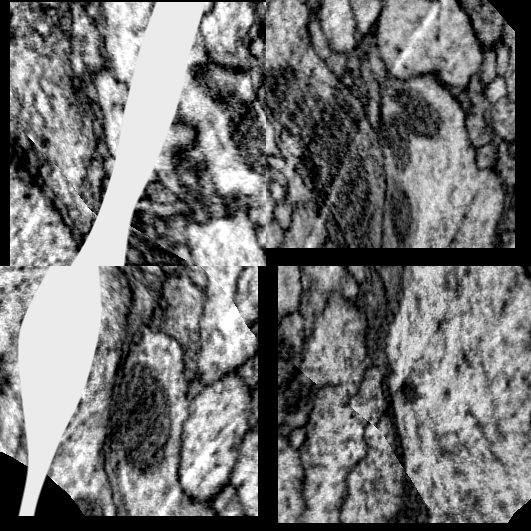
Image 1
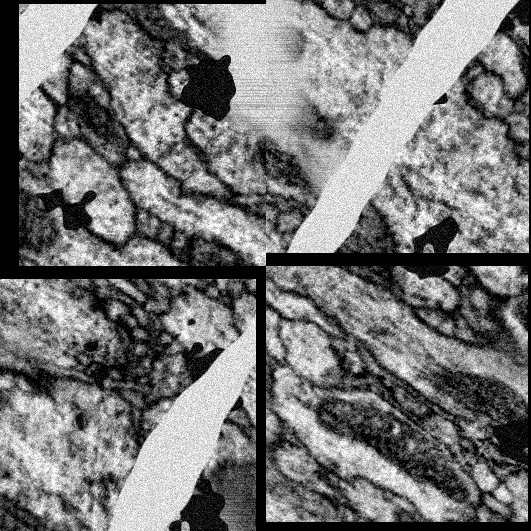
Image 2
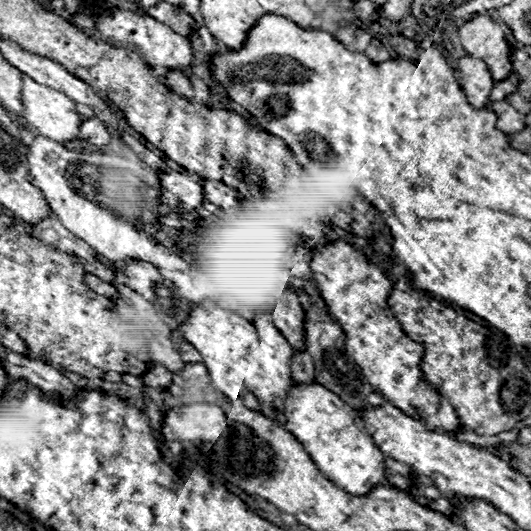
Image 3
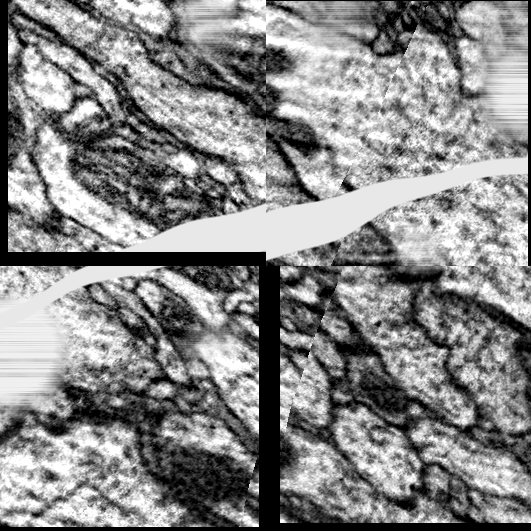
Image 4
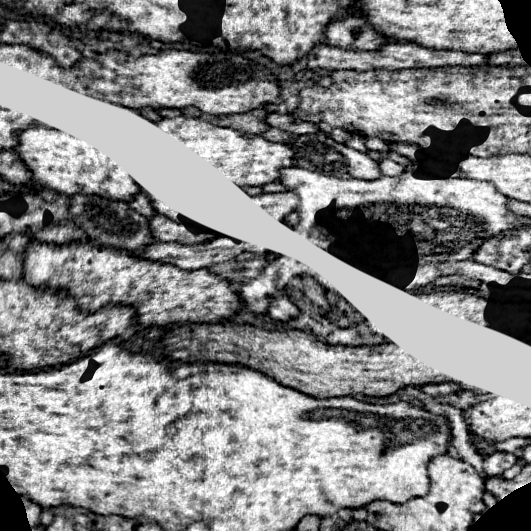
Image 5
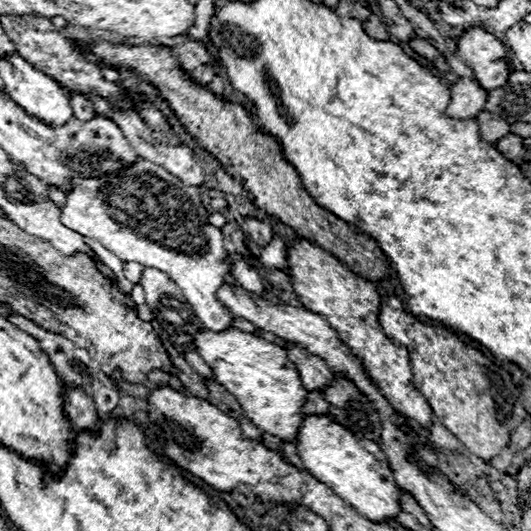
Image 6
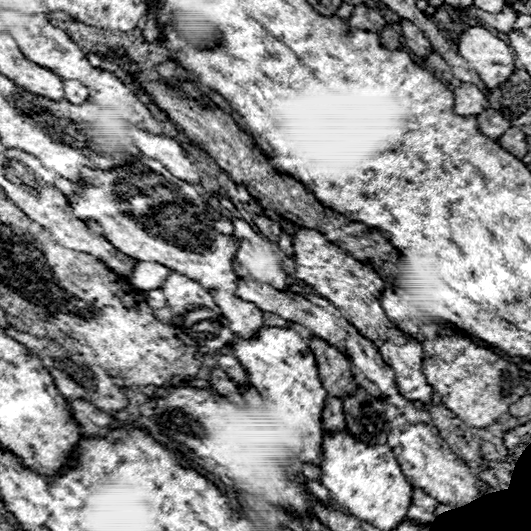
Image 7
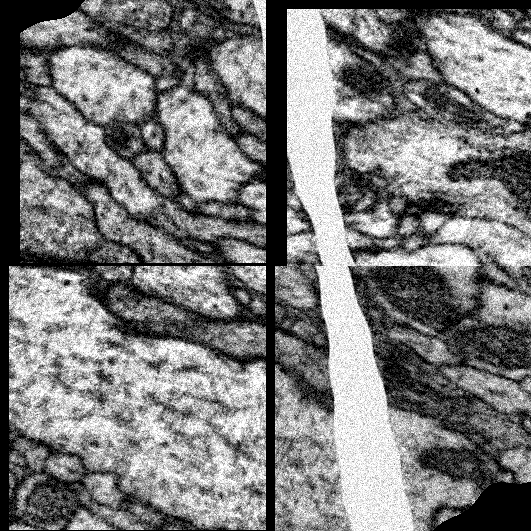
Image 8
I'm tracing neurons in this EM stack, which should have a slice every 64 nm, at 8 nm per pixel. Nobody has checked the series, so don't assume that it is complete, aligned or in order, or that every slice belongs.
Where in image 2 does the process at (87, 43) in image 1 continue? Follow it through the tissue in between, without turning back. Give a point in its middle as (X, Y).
(296, 463)

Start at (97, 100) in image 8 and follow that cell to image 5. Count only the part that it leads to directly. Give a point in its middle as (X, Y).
(68, 159)

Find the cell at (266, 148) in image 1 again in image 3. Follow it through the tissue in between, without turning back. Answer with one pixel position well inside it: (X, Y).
(183, 187)

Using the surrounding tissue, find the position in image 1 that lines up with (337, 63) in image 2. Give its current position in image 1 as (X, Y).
(443, 167)

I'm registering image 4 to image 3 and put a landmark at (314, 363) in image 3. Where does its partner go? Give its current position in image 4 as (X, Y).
(347, 381)

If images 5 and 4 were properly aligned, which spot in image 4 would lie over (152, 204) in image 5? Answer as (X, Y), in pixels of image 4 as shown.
(339, 396)

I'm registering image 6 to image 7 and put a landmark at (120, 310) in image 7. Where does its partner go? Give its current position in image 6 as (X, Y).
(113, 306)

